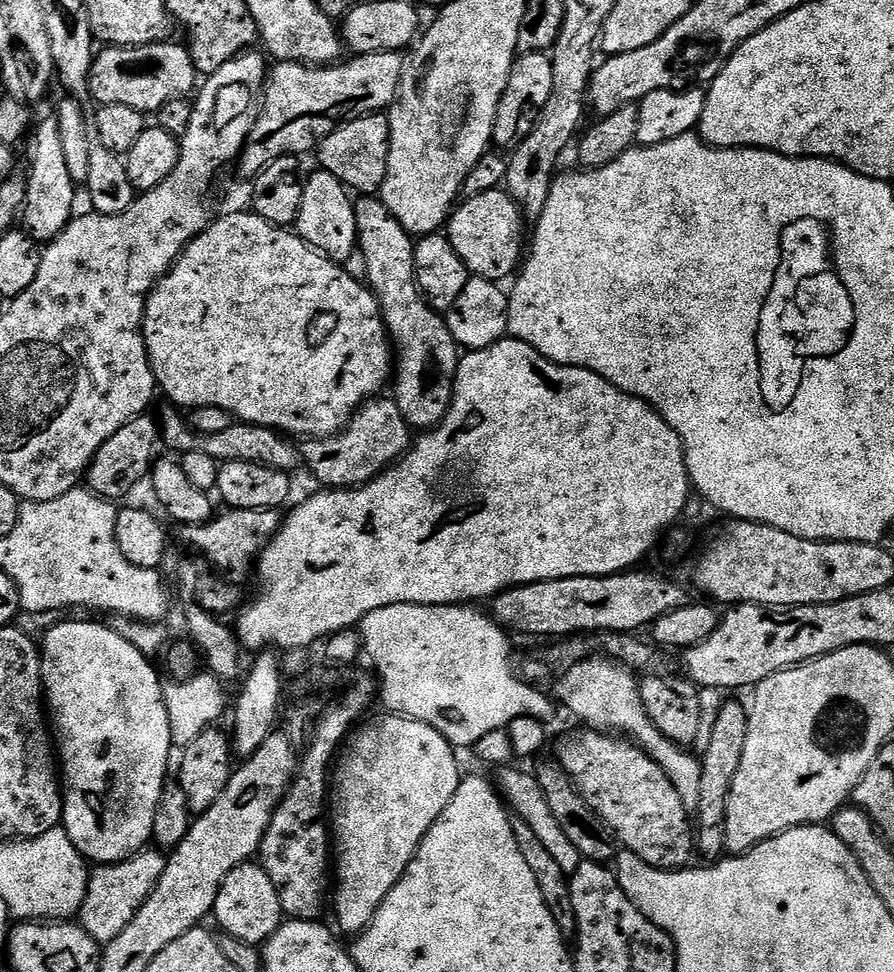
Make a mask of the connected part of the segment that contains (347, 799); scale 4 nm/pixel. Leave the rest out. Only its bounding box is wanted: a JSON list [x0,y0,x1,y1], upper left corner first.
[330,714,462,934]

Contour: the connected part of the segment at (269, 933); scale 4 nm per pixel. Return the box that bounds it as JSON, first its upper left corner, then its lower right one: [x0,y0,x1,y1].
[214,863,282,946]

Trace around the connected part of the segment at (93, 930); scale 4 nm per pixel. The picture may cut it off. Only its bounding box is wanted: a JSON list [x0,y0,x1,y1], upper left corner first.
[78,848,167,944]

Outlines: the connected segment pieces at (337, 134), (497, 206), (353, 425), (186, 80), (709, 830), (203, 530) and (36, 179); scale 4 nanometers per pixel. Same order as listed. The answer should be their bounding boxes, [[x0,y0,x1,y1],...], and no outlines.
[[319,114,390,194],[446,188,526,282],[299,398,414,490],[91,43,198,114],[694,700,748,862],[179,508,282,584],[22,114,78,242]]

